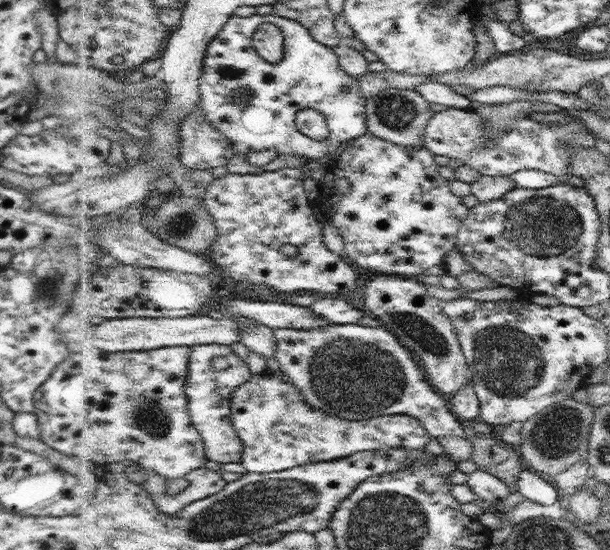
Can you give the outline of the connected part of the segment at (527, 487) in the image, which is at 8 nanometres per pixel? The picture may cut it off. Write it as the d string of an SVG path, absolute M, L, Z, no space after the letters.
M527 465L523 467L522 474L520 474L518 488L525 499L543 506L559 503L563 495L544 478L529 470Z

